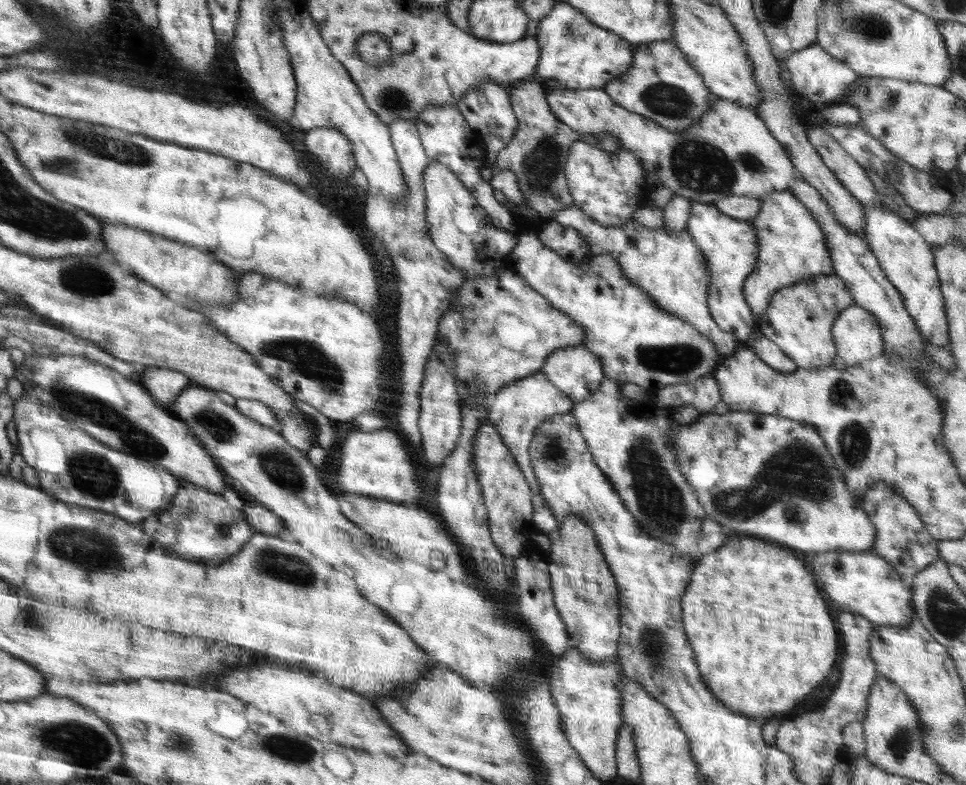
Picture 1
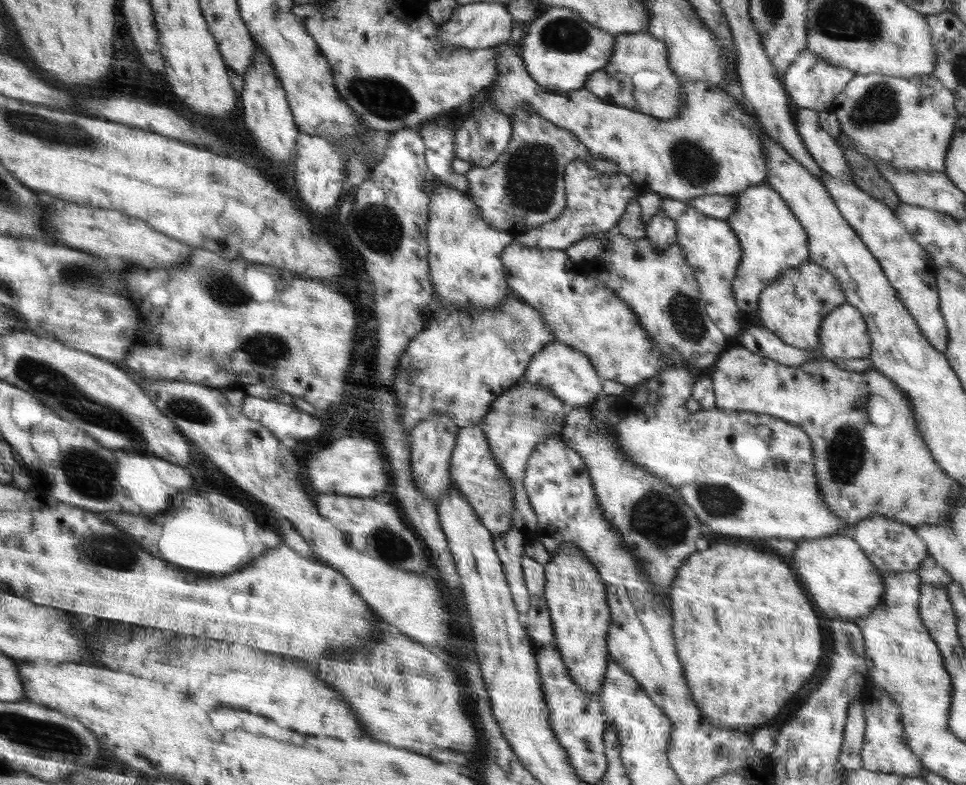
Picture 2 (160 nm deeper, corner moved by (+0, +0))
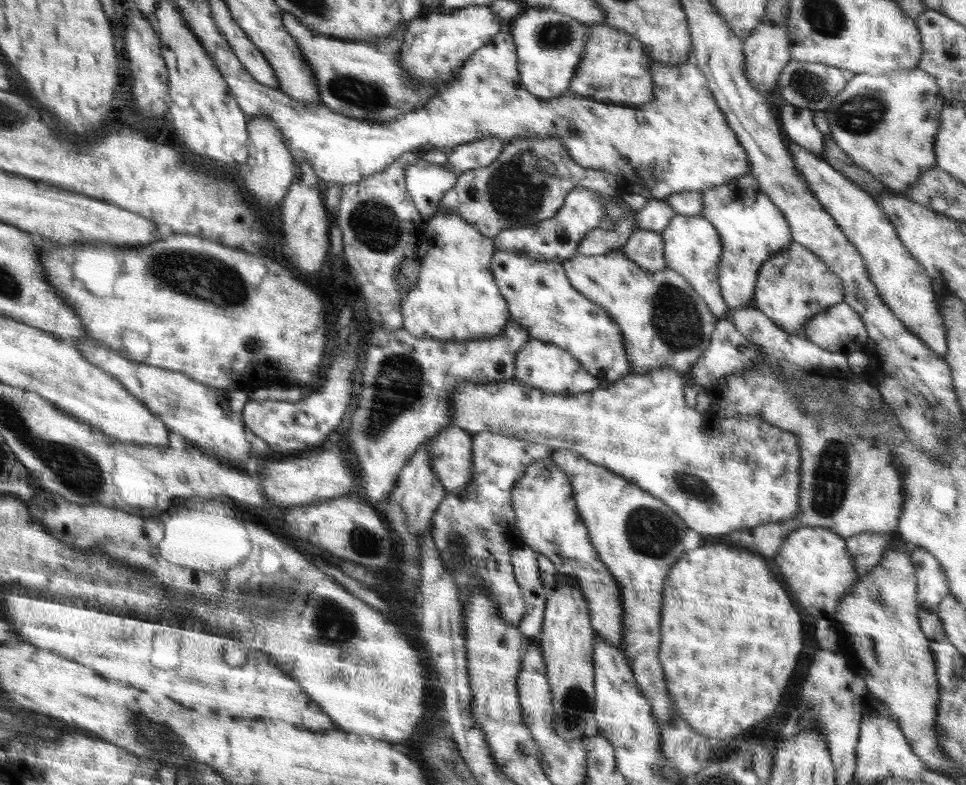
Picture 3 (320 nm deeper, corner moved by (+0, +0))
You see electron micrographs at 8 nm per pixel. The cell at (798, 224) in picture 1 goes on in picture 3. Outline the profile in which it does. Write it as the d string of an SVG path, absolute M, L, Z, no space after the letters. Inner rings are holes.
M751 174L735 178L727 185L701 190L701 215L716 227L723 242L723 254L718 267L721 295L730 309L753 304L755 282L760 265L780 254L794 241L782 211L760 190Z

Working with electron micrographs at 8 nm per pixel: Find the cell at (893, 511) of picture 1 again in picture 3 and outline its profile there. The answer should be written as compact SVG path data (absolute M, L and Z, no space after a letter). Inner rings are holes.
M898 532L871 534L861 533L845 539L847 553L852 559L853 565L862 574L866 574L874 565L879 563L886 549L898 539L904 541Z

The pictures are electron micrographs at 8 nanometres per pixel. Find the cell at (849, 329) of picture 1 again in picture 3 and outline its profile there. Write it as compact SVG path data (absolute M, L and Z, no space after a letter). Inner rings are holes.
M846 302L831 306L815 314L803 326L803 335L820 348L842 354L864 351L867 328L859 313Z

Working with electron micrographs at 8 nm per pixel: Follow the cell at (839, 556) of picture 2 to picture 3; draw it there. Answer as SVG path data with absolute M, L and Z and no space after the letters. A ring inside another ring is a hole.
M804 526L794 530L779 546L771 563L797 609L816 618L832 620L840 598L844 598L844 594L848 594L851 586L862 576L847 553L845 539L821 527Z

